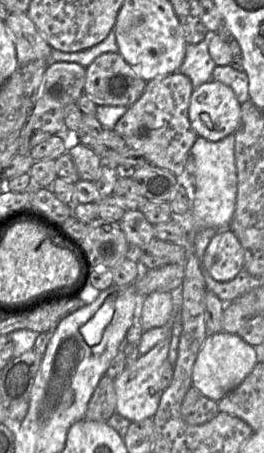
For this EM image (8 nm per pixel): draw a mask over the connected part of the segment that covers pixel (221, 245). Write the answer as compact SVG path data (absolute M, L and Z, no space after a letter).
M225 228L214 235L204 252L203 266L219 282L233 280L244 268L244 250L232 230Z

